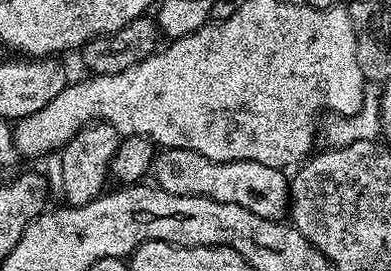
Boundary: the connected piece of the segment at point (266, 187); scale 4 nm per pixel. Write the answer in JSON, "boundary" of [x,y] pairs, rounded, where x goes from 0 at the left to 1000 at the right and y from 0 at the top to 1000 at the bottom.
{"boundary":[[[422,546],[399,557],[384,646],[396,649],[394,690],[445,723],[535,731],[568,753],[616,760],[657,790],[657,804],[691,812],[721,815],[739,782],[739,664],[726,624],[668,613],[668,598],[545,598],[524,583],[524,568],[504,568],[494,554]]]}

